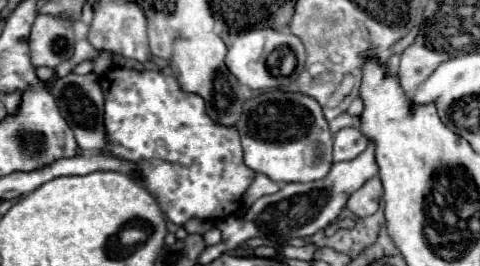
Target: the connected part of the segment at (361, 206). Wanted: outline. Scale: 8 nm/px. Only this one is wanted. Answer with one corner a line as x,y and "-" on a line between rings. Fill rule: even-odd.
379,177
369,179
361,189
357,189
349,201
347,207
357,215
357,217
369,217
377,211
379,207
379,197
383,193
383,185
379,181

